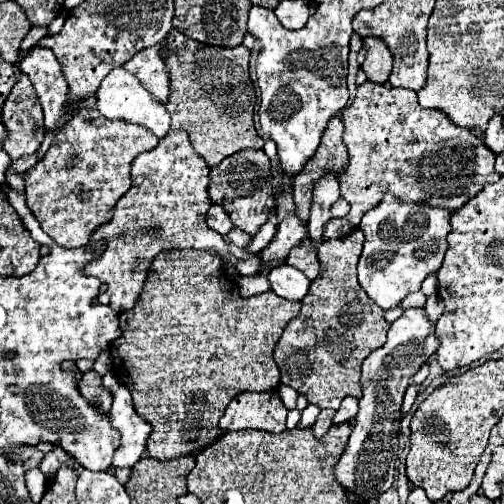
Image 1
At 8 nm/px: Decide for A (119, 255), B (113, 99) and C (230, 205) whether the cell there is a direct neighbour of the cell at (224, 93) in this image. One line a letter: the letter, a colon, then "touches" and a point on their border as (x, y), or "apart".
A: touches (192, 145)
B: touches (169, 116)
C: touches (235, 153)

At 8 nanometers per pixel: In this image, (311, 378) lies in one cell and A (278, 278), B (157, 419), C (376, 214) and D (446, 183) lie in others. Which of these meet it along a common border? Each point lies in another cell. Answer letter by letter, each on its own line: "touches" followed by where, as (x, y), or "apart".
A: touches (306, 292)
B: touches (279, 339)
C: touches (357, 273)
D: touches (341, 237)

